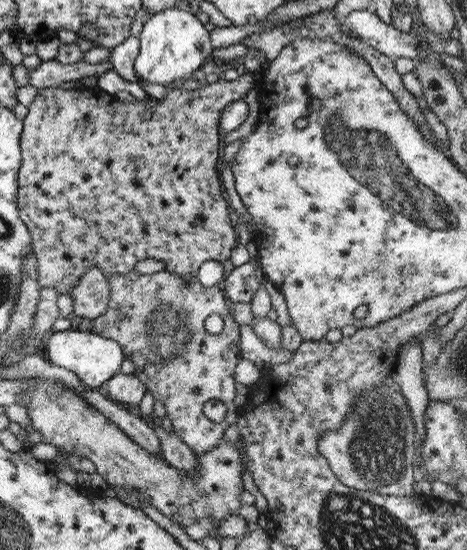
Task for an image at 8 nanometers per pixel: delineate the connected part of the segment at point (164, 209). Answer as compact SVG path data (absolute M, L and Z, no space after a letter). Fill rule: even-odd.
M249 74L241 75L233 81L218 79L211 84L202 85L194 90L186 90L179 86L169 86L167 96L163 100L155 100L146 96L143 100L137 98L134 102L121 102L116 97L92 87L73 87L64 90L60 87L48 87L37 91L27 107L23 117L22 130L19 136L20 168L18 169L17 208L20 220L30 233L33 253L37 258L37 281L44 287L55 288L60 294L69 294L78 279L89 267L96 267L102 274L118 273L123 275L132 271L137 261L141 259L156 259L165 263L165 270L180 276L194 275L201 263L213 260L223 263L231 255L233 245L236 245L235 233L227 213L225 199L219 190L217 180L217 157L219 157L219 112L233 101L243 99L245 93L252 87L253 79Z

